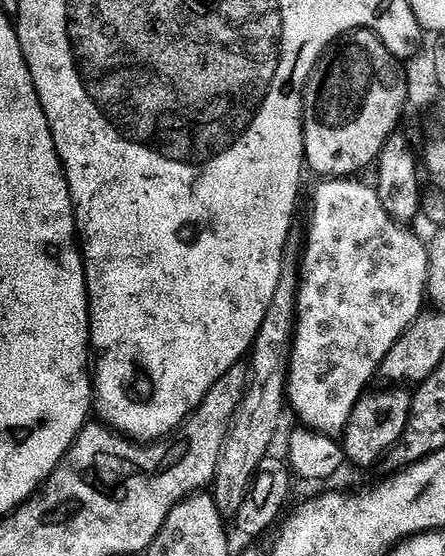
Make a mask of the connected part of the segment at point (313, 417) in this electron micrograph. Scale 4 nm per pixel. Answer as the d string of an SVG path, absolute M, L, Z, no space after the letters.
M325 179L321 181L325 186L321 193L312 190L311 205L317 208L317 225L307 225L313 241L308 238L304 241L309 265L300 265L296 328L289 359L288 404L293 404L304 428L332 439L344 434L351 411L355 411L359 399L372 386L369 384L384 366L385 356L421 316L429 287L426 242L404 230L374 186L373 190L357 180L361 179Z

